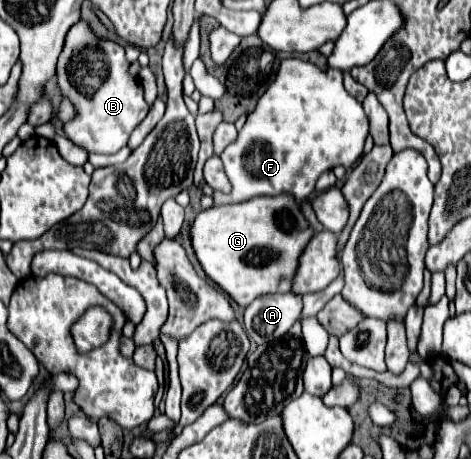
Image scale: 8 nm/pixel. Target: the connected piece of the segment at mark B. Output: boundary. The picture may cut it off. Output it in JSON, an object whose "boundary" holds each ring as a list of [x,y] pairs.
{"boundary":[[[79,19],[65,37],[57,61],[57,87],[61,97],[69,99],[75,107],[73,119],[63,123],[63,133],[85,151],[117,153],[149,113],[149,105],[143,99],[143,85],[139,77],[129,73],[125,49],[115,41],[97,37],[85,19]]]}

